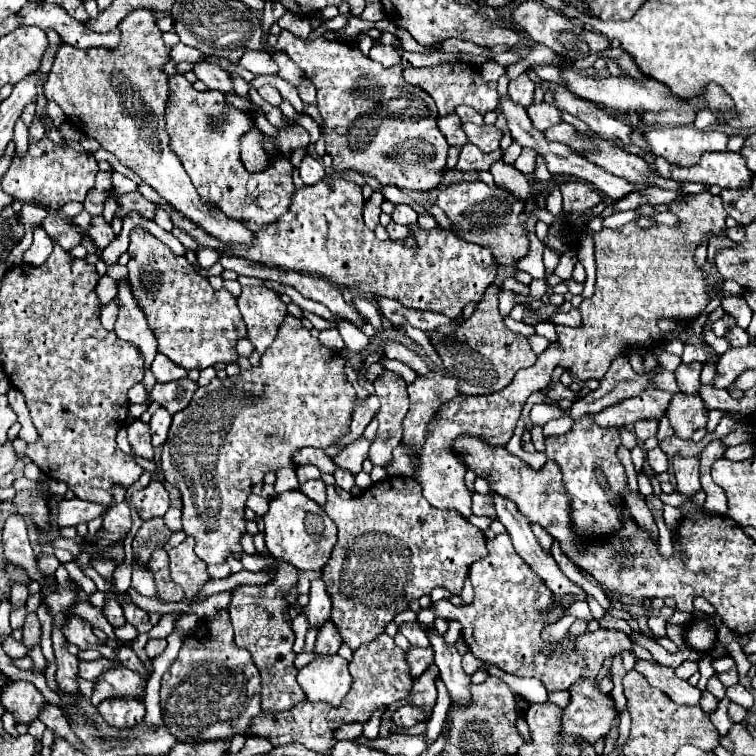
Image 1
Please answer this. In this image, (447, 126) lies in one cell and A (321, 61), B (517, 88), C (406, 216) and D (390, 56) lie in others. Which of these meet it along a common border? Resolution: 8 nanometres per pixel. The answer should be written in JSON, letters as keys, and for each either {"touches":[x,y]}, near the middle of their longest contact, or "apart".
{"A":{"touches":[441,132]},"B":"apart","C":"apart","D":"apart"}

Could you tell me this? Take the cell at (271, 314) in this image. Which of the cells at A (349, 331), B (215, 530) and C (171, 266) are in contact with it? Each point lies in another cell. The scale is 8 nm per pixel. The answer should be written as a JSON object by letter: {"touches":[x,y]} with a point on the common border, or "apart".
{"A":"apart","B":{"touches":[277,333]},"C":{"touches":[242,317]}}

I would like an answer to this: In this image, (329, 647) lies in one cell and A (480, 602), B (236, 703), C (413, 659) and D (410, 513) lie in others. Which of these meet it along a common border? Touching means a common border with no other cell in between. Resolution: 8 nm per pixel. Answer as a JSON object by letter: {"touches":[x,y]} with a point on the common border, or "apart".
{"A":"apart","B":"apart","C":"apart","D":{"touches":[336,630]}}

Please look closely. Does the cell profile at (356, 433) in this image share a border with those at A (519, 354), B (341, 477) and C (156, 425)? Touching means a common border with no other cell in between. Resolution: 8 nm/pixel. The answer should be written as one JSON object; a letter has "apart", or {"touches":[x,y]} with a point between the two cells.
{"A":"apart","B":"apart","C":"apart"}

